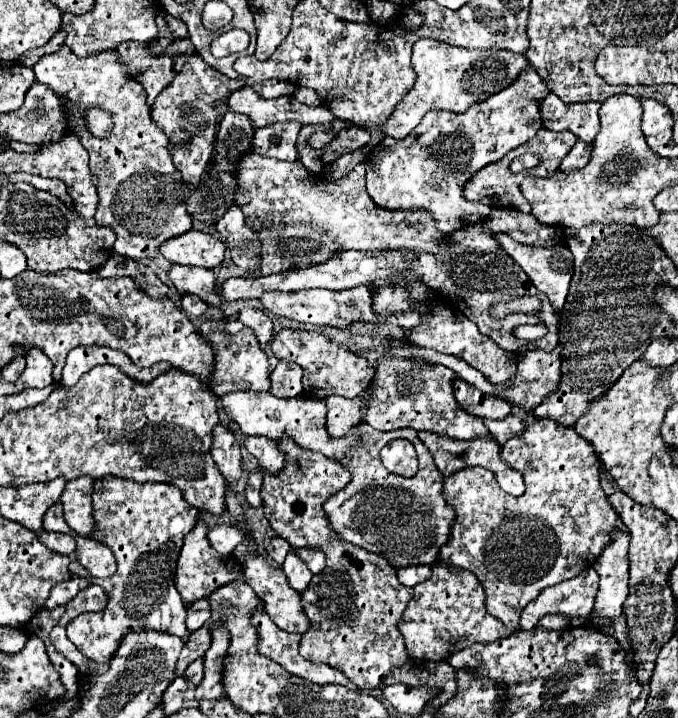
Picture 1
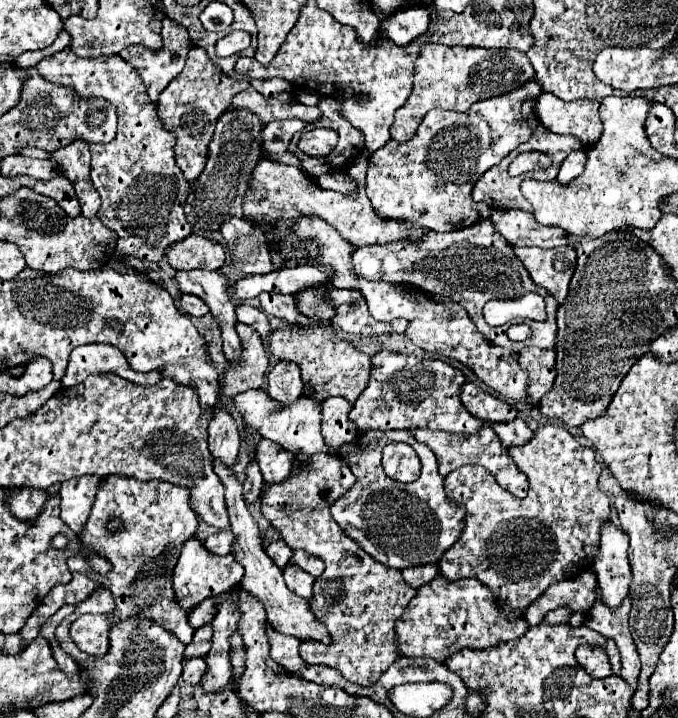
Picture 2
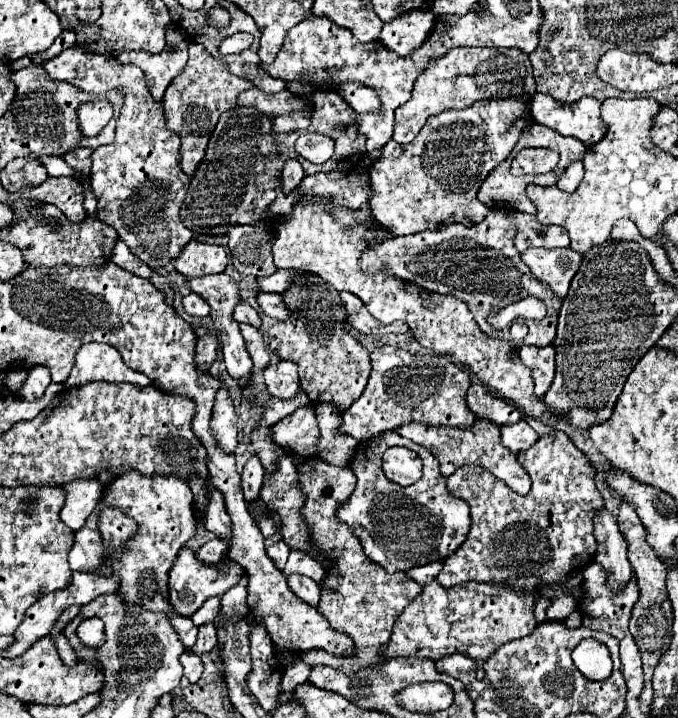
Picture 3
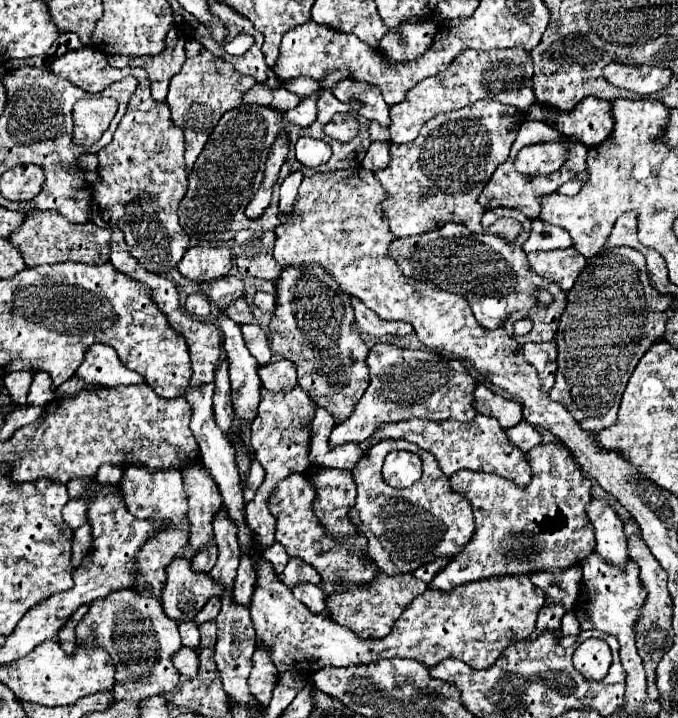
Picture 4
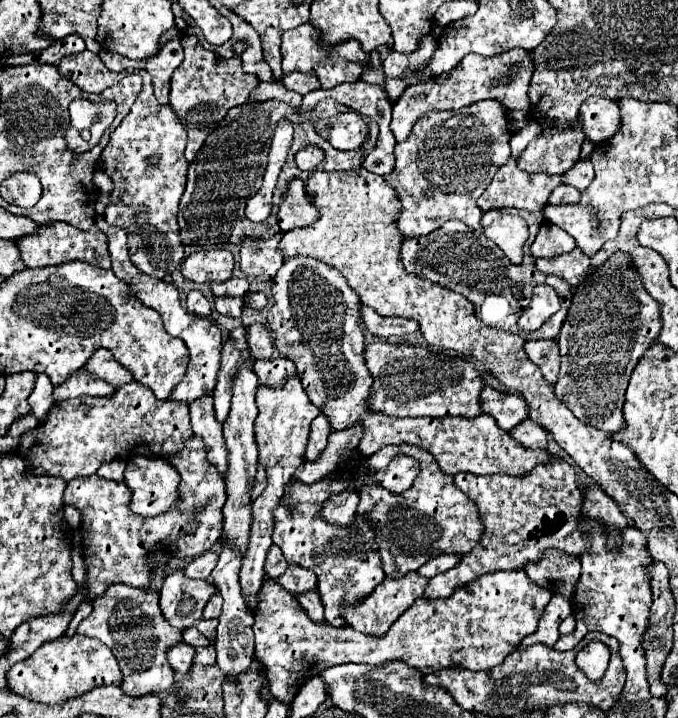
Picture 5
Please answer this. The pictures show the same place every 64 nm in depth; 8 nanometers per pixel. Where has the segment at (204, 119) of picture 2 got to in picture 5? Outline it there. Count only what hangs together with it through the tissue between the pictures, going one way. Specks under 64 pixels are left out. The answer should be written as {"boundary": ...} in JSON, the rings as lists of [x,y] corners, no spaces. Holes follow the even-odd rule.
{"boundary":[[[184,36],[184,62],[180,68],[176,68],[172,76],[172,88],[170,88],[170,106],[176,112],[176,116],[182,120],[184,130],[188,132],[188,144],[186,144],[186,160],[192,162],[196,152],[202,148],[206,136],[220,124],[220,120],[226,116],[226,112],[234,106],[240,106],[248,102],[248,94],[258,86],[256,76],[244,74],[240,58],[222,58],[214,52],[206,50],[196,36]]]}

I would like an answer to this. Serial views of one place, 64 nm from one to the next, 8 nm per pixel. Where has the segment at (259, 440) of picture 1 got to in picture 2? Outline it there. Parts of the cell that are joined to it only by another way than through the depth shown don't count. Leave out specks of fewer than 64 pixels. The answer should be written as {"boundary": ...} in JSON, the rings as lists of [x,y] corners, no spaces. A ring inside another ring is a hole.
{"boundary":[[[260,440],[254,452],[254,458],[262,470],[264,482],[272,484],[272,482],[282,482],[288,478],[290,468],[292,468],[292,460],[294,454],[284,450],[282,446],[278,446],[272,440]]]}

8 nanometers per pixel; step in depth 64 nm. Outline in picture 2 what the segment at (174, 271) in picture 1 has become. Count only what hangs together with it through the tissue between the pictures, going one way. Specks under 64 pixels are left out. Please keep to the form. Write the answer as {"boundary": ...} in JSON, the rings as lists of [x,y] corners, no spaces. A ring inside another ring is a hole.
{"boundary":[[[184,270],[176,272],[176,282],[180,286],[180,292],[184,294],[196,294],[202,298],[214,318],[218,320],[222,328],[222,340],[224,340],[224,354],[228,360],[240,358],[240,338],[236,334],[236,314],[234,314],[234,302],[228,294],[228,280],[220,272],[210,270]]]}

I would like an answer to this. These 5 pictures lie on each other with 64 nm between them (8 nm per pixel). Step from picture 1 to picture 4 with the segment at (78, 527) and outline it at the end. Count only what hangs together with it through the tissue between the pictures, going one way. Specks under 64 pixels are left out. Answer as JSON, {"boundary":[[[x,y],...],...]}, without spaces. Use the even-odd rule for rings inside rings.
{"boundary":[[[70,500],[70,502],[64,506],[62,514],[64,514],[64,522],[66,522],[72,530],[80,528],[80,526],[88,520],[88,508],[84,508],[84,500]]]}

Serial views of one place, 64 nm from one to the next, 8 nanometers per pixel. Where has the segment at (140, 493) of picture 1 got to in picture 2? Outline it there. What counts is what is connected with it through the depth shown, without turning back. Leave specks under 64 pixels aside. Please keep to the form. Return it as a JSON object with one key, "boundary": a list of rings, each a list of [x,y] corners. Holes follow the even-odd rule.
{"boundary":[[[106,476],[104,480],[100,480],[90,518],[80,534],[80,542],[84,546],[92,546],[100,554],[106,554],[106,558],[112,562],[112,572],[106,574],[106,588],[112,592],[116,608],[112,614],[84,614],[72,622],[70,636],[82,652],[90,656],[104,656],[104,652],[108,652],[108,632],[112,630],[112,624],[116,624],[116,620],[126,620],[128,616],[148,616],[150,620],[156,620],[156,624],[164,624],[164,628],[176,634],[184,644],[192,640],[194,630],[188,626],[188,616],[184,608],[176,604],[176,594],[172,588],[172,568],[176,566],[182,544],[196,532],[196,526],[198,518],[188,504],[188,488],[184,486],[174,486],[160,480],[138,482],[124,476]],[[110,520],[120,520],[124,528],[120,528],[120,532],[108,532]]]}

